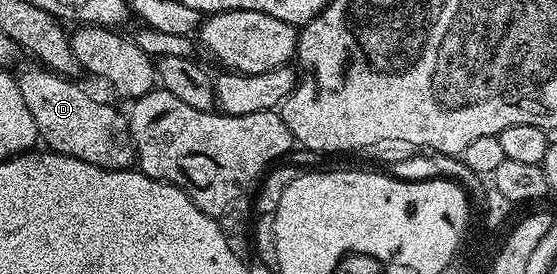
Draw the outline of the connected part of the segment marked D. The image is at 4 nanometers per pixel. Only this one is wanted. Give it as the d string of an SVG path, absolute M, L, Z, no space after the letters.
M38 68L19 73L16 81L41 141L46 141L50 145L47 147L55 154L66 154L69 158L79 158L93 166L104 166L108 170L127 169L136 158L127 115L97 102L76 83L54 74L58 72Z

